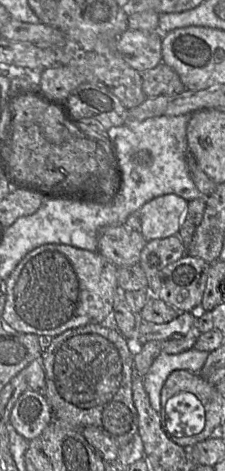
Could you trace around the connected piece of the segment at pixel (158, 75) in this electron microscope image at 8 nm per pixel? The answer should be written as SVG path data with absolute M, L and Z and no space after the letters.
M163 62L150 70L141 72L141 79L142 91L147 98L171 96L186 89L176 71Z

